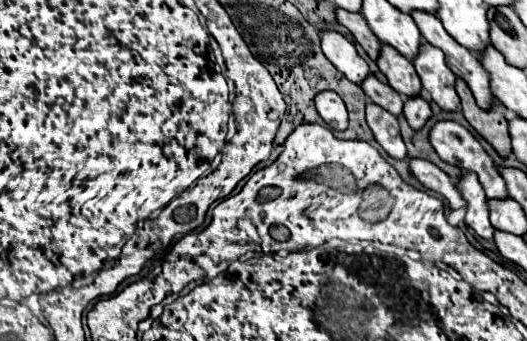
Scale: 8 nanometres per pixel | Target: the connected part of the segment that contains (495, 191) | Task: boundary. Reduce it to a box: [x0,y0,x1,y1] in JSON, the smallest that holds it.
[429,120,507,198]

